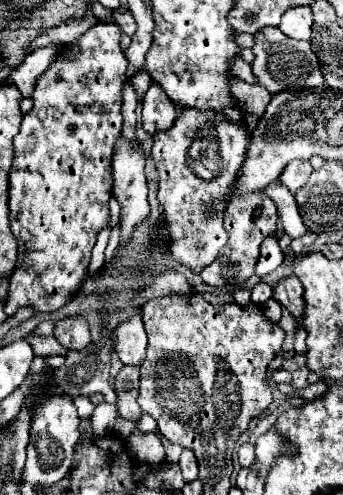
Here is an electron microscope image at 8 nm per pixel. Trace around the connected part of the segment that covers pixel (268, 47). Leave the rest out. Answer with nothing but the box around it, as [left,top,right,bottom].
[251,27,323,93]

